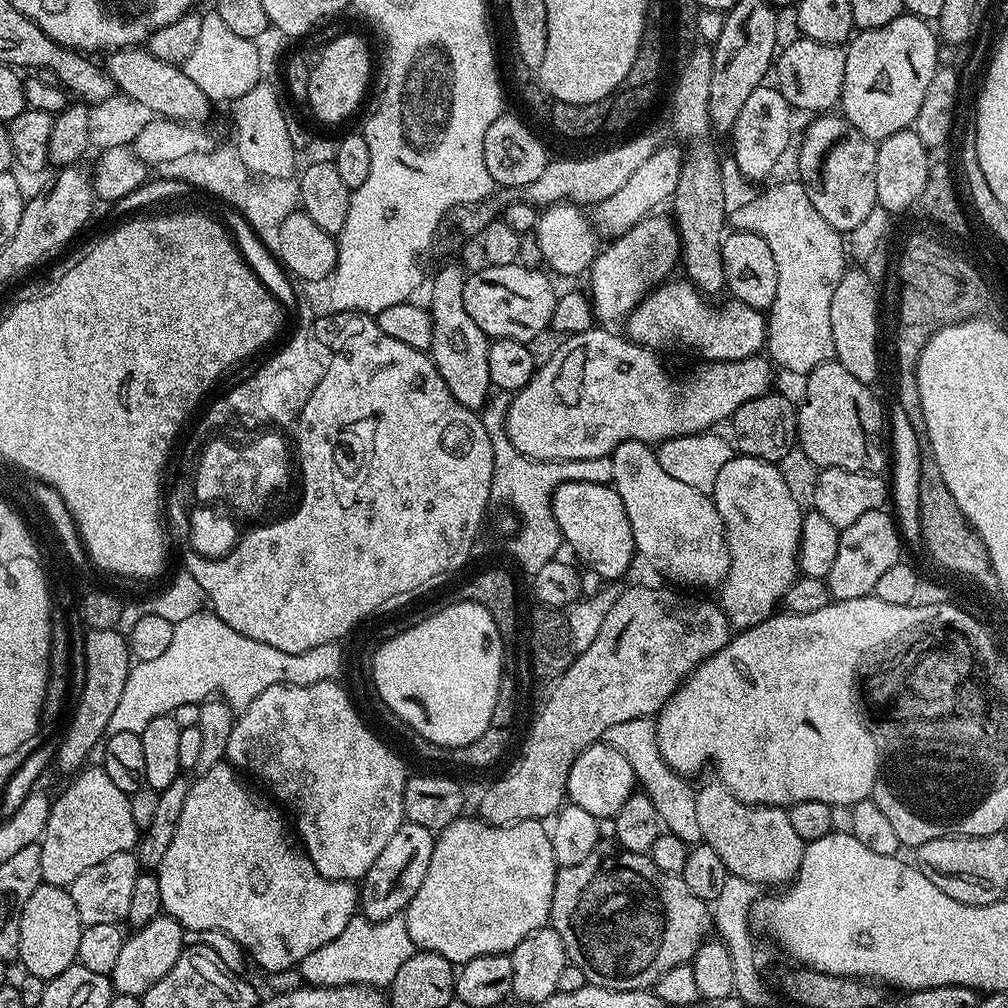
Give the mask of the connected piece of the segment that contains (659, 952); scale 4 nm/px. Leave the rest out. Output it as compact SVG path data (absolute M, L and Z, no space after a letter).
M623 850L617 851L617 853L617 856L608 857L595 854L586 858L584 862L579 862L574 866L561 867L557 871L550 926L554 930L558 930L568 951L569 961L574 966L578 966L578 970L582 970L582 974L586 974L589 984L596 984L600 988L609 988L610 990L651 989L658 982L658 978L662 978L662 974L666 974L666 970L674 970L674 966L687 964L695 958L696 951L705 940L709 939L710 933L713 931L713 913L702 898L698 898L689 890L681 876L665 874L663 870L658 870L658 866L654 866L651 855Z

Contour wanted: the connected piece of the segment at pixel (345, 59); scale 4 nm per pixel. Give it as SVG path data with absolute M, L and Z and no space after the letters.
M336 36L320 52L311 65L307 107L324 124L340 124L360 108L368 83L372 80L372 56L368 44L360 36Z

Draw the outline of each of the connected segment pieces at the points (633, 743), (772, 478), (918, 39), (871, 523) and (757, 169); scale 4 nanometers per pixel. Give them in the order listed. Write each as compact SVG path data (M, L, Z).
M644 717L642 719L631 719L630 722L618 723L615 726L610 726L609 730L603 735L603 743L610 745L614 749L623 754L628 761L631 762L631 768L635 771L637 781L641 784L643 791L654 802L655 809L658 810L660 821L663 827L672 832L676 837L682 838L690 846L695 845L701 841L701 830L698 827L697 822L697 804L695 787L691 787L691 784L685 777L680 776L677 772L673 771L670 765L662 758L661 751L658 750L657 736L655 723Z
M736 454L722 466L710 493L724 523L729 548L729 570L719 585L718 603L736 630L770 619L798 575L796 559L804 512L780 470L765 460Z
M902 14L881 28L870 28L853 35L846 48L846 78L842 82L839 103L844 119L873 142L898 134L904 128L912 128L918 118L918 110L922 110L926 86L930 86L930 78L934 78L938 67L937 47L938 36L933 25L927 19L909 14Z
M879 508L861 514L851 526L840 529L838 554L826 581L829 597L837 601L873 595L878 586L878 578L882 578L890 566L901 563L900 550L902 551L900 530L891 511Z
M762 86L750 94L750 99L738 113L738 122L734 122L730 139L732 139L732 156L736 159L736 168L748 180L767 181L776 163L784 156L788 143L792 140L792 115L794 109L782 98L779 88Z

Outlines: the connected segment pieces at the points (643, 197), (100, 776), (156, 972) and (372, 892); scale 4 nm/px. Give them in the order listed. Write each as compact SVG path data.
M661 143L660 147L654 150L654 154L650 154L650 158L646 158L646 162L642 162L642 166L638 166L638 170L630 174L630 178L626 178L626 186L622 186L622 190L617 190L610 194L610 198L595 205L594 224L599 235L608 236L607 238L621 236L630 231L639 220L653 215L659 209L656 208L659 204L664 204L667 200L669 203L676 195L678 176L682 174L685 155L685 149L680 149L678 145Z
M88 766L79 774L71 777L72 785L52 800L52 809L46 822L46 830L38 843L42 850L42 881L59 888L67 888L90 866L98 866L98 862L106 862L106 858L114 858L114 854L122 854L135 849L138 843L138 830L134 826L134 817L130 814L129 793L118 790L114 782L110 782L103 767Z
M161 914L156 916L146 926L129 931L124 938L122 950L111 974L113 989L122 996L139 996L141 998L154 986L154 982L166 978L174 962L178 962L186 947L186 929L172 916Z
M407 822L401 824L394 834L394 838L390 838L390 842L386 842L382 854L378 854L378 858L374 858L374 866L370 866L370 870L359 885L358 908L367 920L385 920L391 916L401 915L407 909L408 901L416 893L418 886L422 886L422 878L426 878L426 866L430 866L430 854L434 854L435 845L436 836L430 830L426 830L426 826Z

